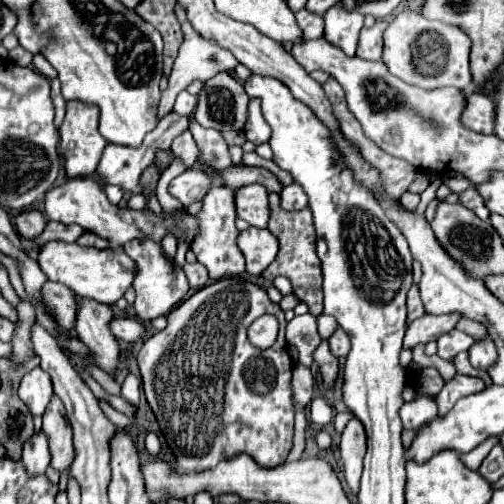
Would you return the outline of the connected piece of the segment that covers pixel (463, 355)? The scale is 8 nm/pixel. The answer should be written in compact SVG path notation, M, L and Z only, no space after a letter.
M466 351L459 353L459 355L455 357L455 368L457 372L465 375L471 374L475 377L483 377L485 385L491 385L491 379L489 379L487 371L472 367L471 363L469 363L469 356Z

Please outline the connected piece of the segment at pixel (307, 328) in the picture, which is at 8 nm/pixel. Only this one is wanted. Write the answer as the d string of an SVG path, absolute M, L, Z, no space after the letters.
M311 313L293 317L286 326L286 340L298 350L298 362L305 367L311 367L313 353L322 340L317 333L315 317Z

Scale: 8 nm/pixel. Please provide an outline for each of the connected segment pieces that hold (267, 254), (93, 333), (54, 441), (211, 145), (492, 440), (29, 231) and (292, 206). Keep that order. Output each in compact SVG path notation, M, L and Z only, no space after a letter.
M249 227L239 233L237 245L247 261L249 275L261 275L277 257L279 241L269 229Z
M75 295L75 301L77 301L77 319L75 319L77 337L91 349L95 363L103 371L113 375L119 361L119 347L117 339L109 333L109 321L113 319L111 307L79 295Z
M53 397L53 401L47 405L43 413L43 433L49 439L51 467L57 473L69 469L73 461L73 433L59 397Z
M189 121L189 131L199 147L199 163L211 169L227 169L231 157L227 153L227 143L215 129L205 129L197 121Z
M487 437L481 445L477 445L477 449L473 449L471 453L463 453L461 455L461 461L469 467L469 469L473 469L473 471L477 471L479 469L479 465L481 465L481 461L483 461L483 457L491 451L491 447L495 447L499 443L499 437Z
M23 211L17 219L15 219L15 229L23 239L33 239L37 233L41 233L45 229L47 221L43 217L41 211Z
M295 183L289 185L289 187L283 187L283 191L281 191L281 207L285 211L303 211L303 209L307 209L305 191Z

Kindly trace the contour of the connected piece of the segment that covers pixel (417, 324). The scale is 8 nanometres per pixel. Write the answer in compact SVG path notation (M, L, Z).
M445 313L445 315L425 315L407 325L403 347L415 347L417 343L429 343L439 339L443 333L455 329L461 313Z

